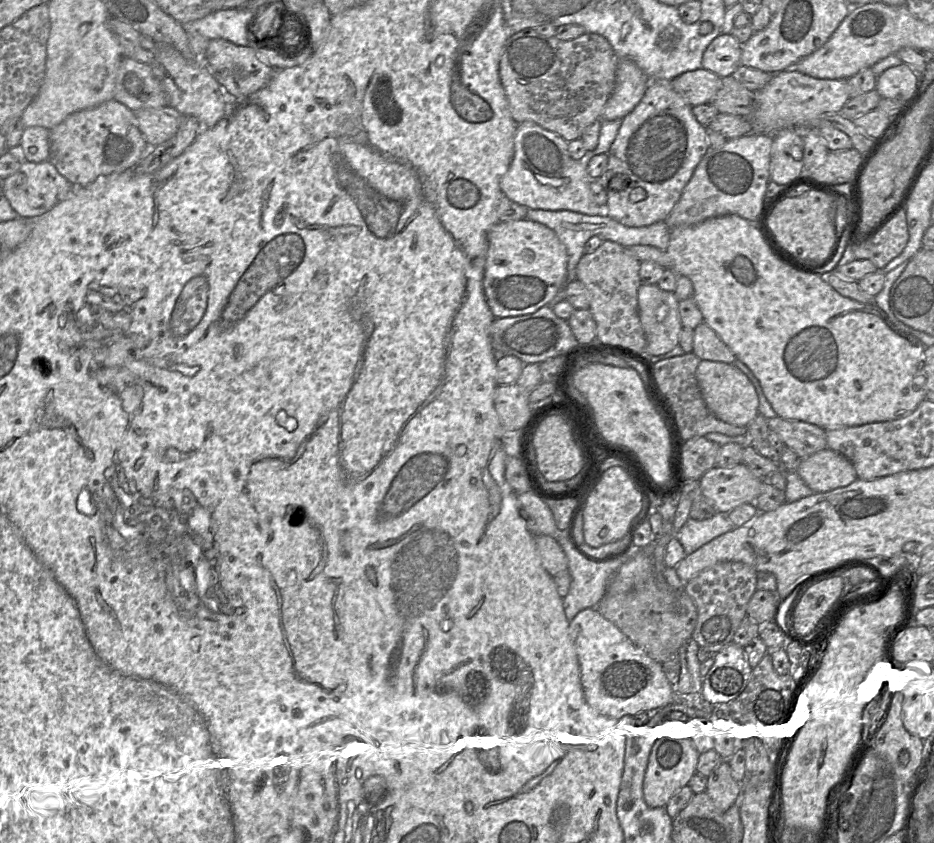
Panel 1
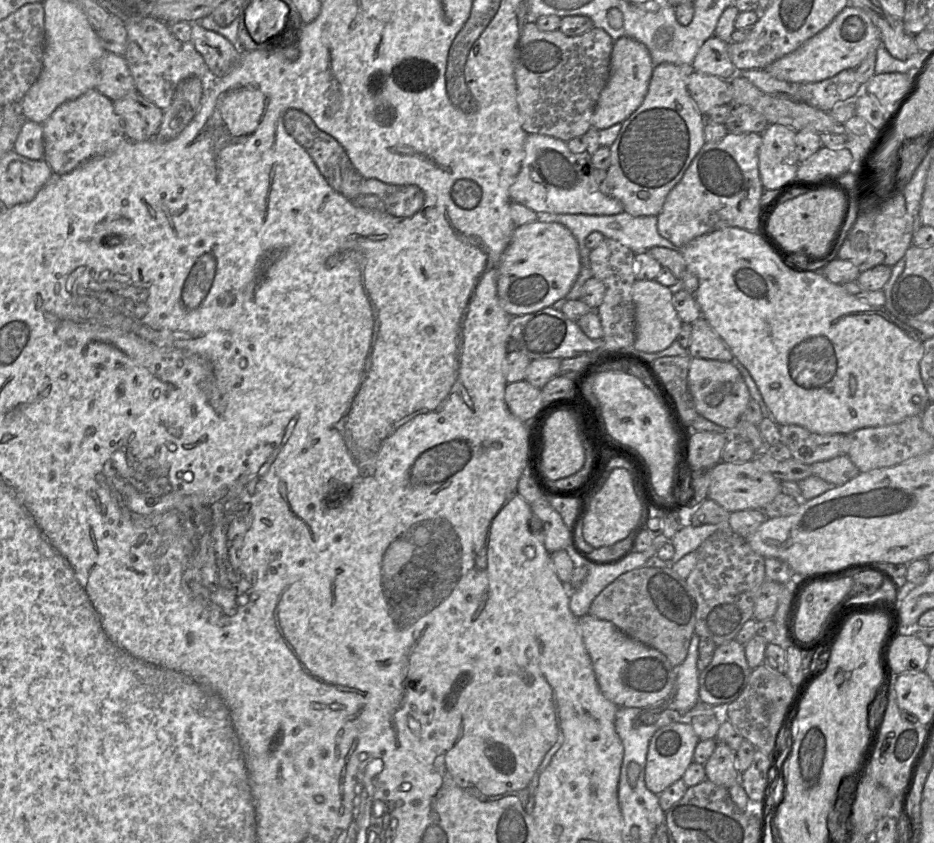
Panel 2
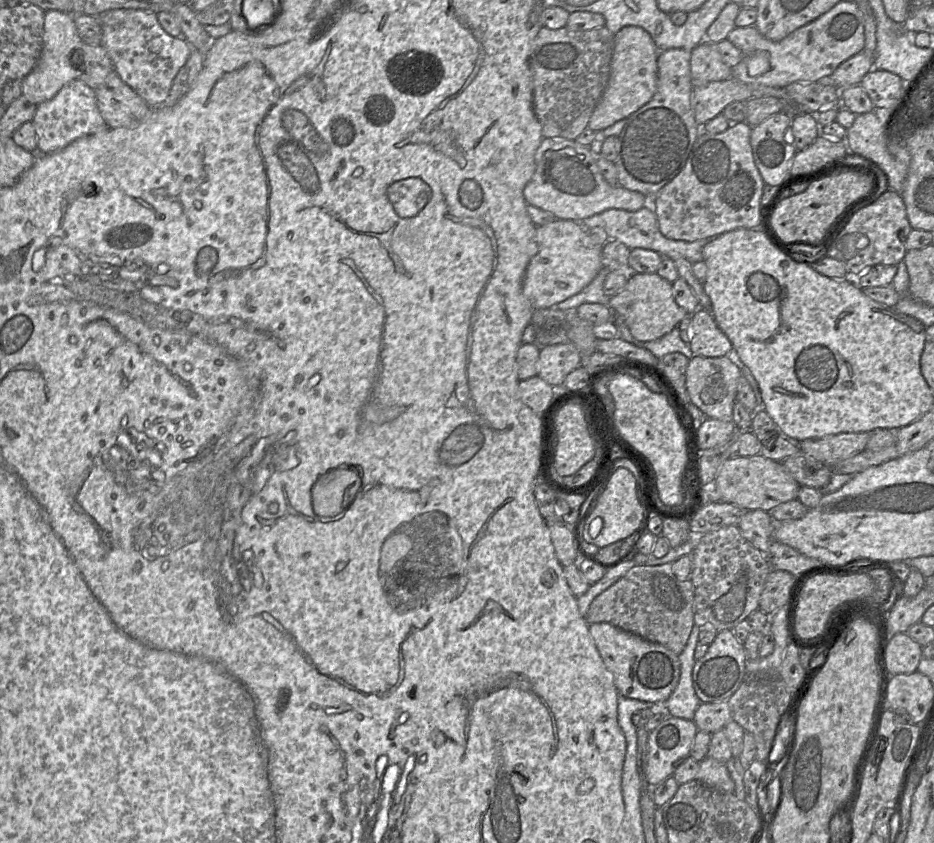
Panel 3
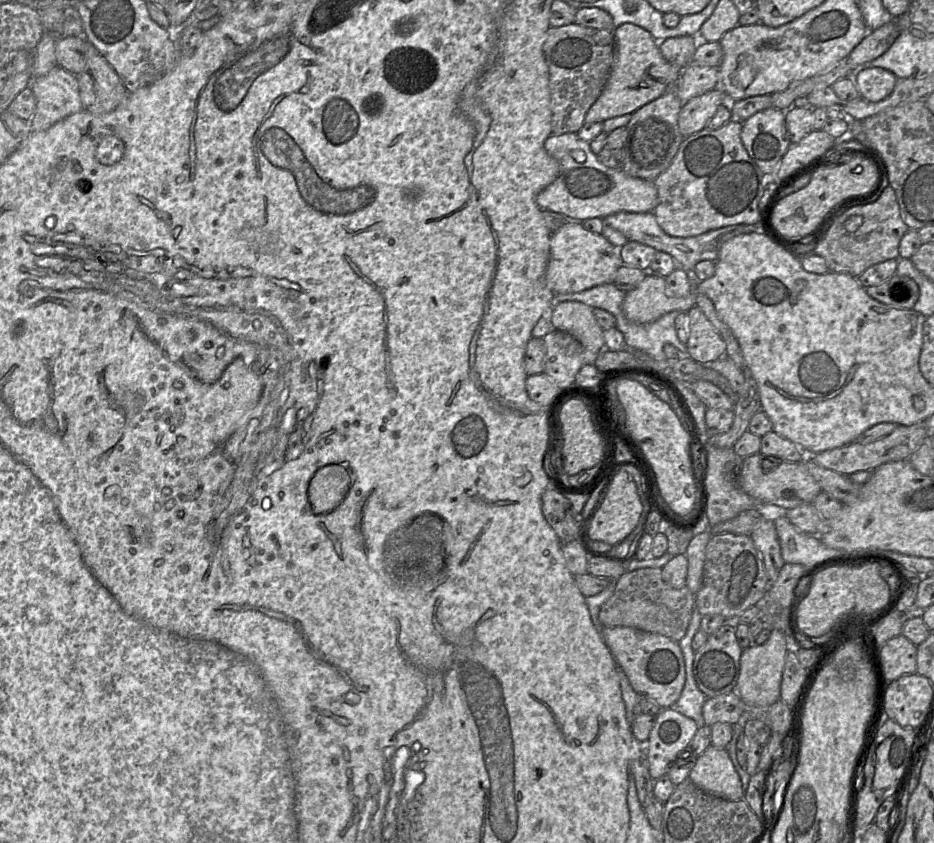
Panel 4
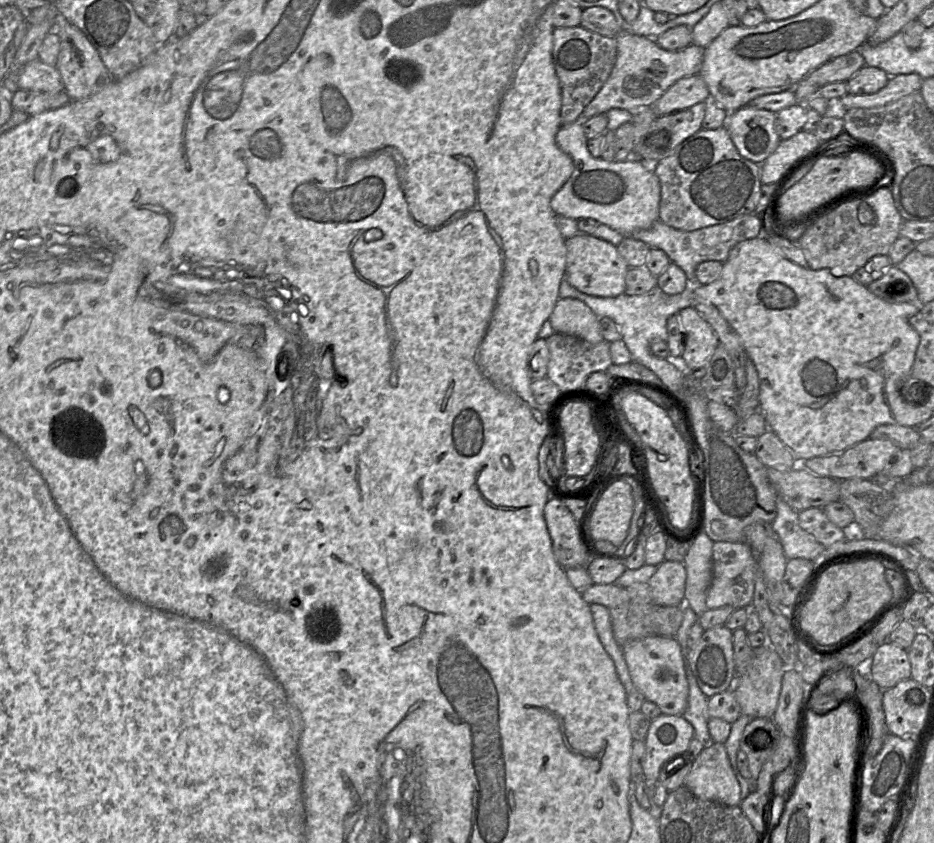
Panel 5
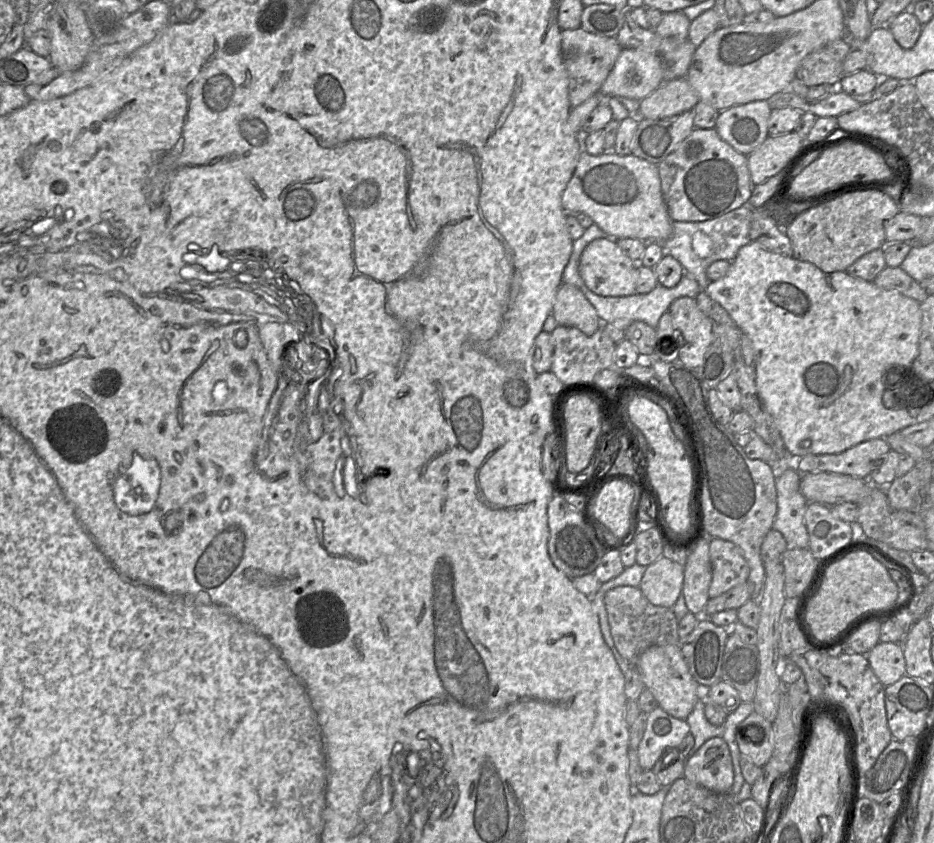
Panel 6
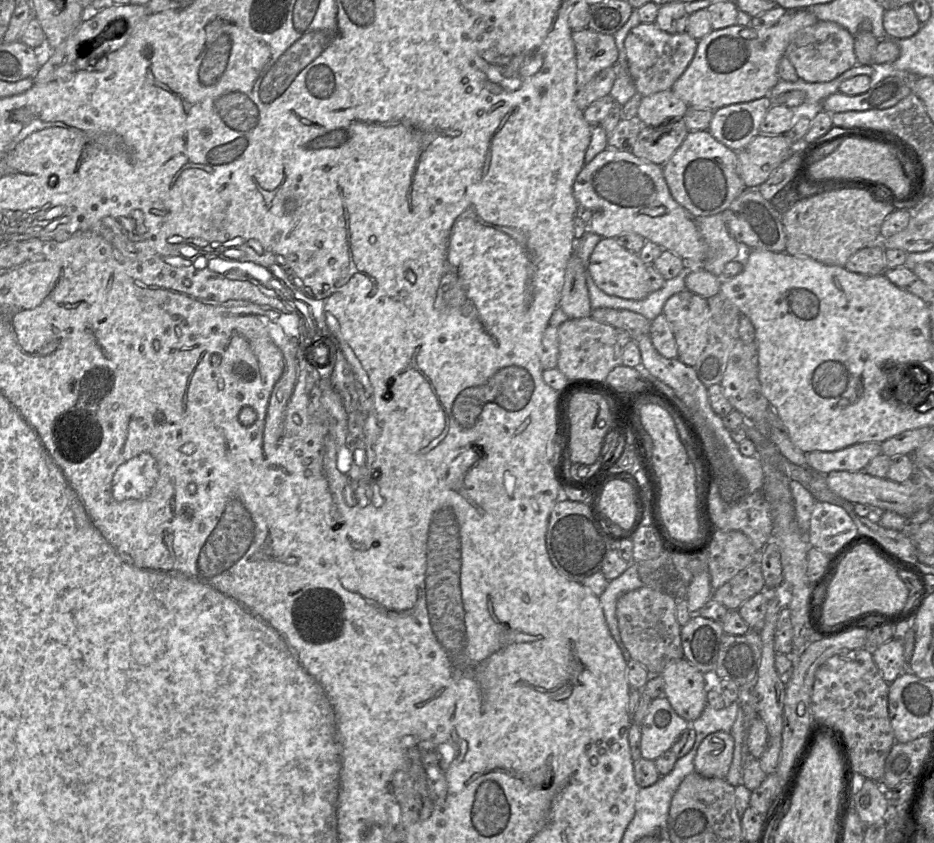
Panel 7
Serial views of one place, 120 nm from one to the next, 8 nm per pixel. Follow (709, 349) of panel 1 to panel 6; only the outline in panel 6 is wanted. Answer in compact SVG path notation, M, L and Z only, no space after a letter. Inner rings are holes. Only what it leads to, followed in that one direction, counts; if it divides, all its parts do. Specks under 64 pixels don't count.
M687 296L675 299L668 312L672 316L674 330L683 337L678 360L688 368L697 368L712 343L713 321L698 307L695 298Z

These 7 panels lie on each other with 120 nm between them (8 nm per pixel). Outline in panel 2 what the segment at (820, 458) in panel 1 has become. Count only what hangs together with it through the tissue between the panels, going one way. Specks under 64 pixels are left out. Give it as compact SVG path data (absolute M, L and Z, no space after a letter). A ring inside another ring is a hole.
M841 455L826 461L813 463L810 468L812 475L834 486L844 485L860 473L848 455Z

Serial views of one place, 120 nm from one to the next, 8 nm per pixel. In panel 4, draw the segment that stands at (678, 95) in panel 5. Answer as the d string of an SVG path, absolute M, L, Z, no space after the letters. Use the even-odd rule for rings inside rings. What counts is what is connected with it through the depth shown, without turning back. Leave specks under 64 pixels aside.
M688 64L677 81L677 92L682 103L700 96L720 85L718 67Z

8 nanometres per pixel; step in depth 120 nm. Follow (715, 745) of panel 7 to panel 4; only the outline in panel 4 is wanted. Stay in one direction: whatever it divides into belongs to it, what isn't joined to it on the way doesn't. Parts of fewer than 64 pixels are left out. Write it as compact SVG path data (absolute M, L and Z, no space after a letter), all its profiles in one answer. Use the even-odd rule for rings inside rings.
M708 746L696 759L688 779L715 797L729 801L744 799L740 777L725 749Z

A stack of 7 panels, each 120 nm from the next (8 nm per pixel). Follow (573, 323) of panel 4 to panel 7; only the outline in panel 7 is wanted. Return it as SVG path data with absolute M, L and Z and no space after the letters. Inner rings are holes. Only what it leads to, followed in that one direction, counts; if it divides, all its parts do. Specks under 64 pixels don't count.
M574 250L566 267L559 301L559 307L569 318L591 316L592 306L585 273L586 268Z

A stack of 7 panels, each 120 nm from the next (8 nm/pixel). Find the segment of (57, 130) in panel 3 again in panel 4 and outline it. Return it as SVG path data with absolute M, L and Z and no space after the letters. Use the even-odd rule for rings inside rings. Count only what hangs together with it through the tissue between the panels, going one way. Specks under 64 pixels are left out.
M59 65L47 74L33 78L30 88L36 98L36 109L30 119L32 132L45 131L64 118L83 110L76 76Z

